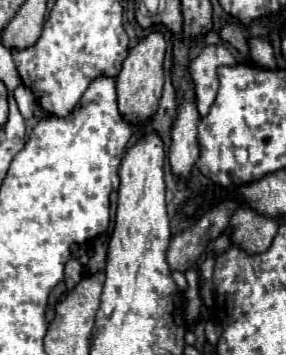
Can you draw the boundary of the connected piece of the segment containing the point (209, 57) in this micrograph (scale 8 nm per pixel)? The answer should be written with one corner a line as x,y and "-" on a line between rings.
208,45
200,51
200,55
190,63
190,77
194,85
194,103
200,117
208,115
210,105
216,99
218,81
216,69
220,65
234,65
236,59
224,45

